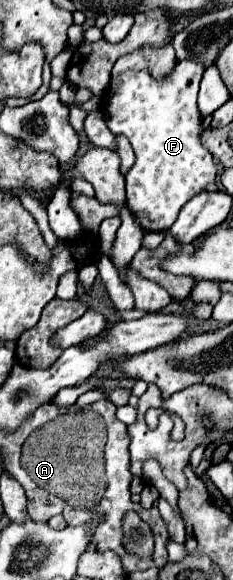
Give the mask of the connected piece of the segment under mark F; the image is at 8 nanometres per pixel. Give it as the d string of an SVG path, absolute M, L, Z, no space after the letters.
M183 60L165 80L153 80L149 72L125 72L121 86L117 90L109 87L101 98L107 126L113 134L125 134L135 150L135 164L125 174L127 204L137 212L147 232L167 230L177 220L183 204L215 182L213 156L199 142L197 92L203 70L199 62Z

